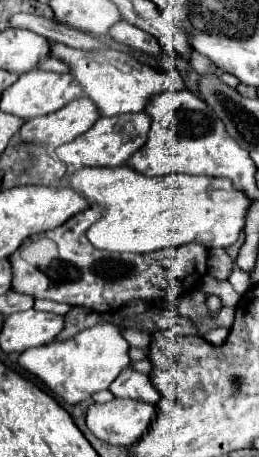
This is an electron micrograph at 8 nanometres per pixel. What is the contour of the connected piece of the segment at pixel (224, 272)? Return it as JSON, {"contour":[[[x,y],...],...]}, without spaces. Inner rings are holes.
{"contour":[[[217,248],[217,250],[209,250],[209,272],[215,278],[229,278],[231,268],[233,268],[233,260],[227,256],[225,250]]]}

